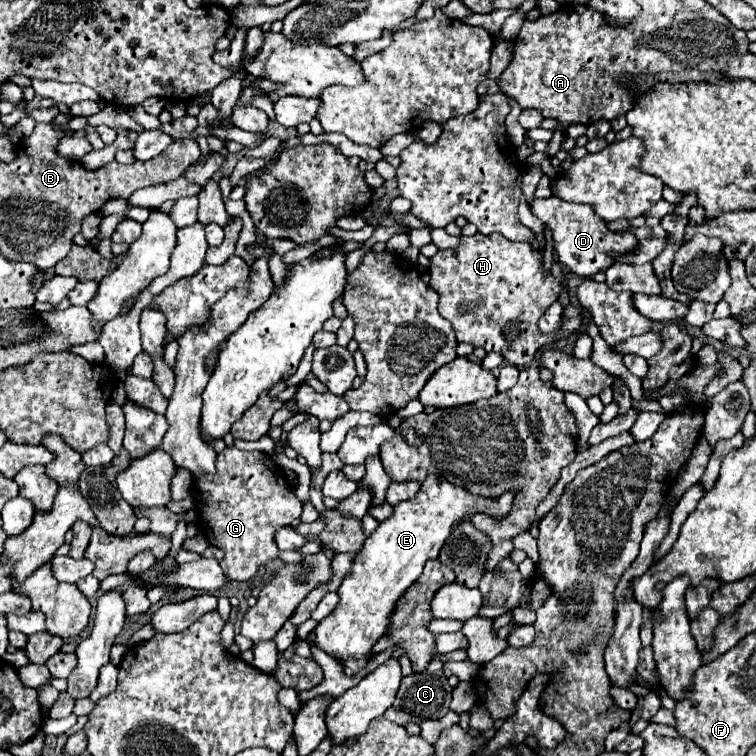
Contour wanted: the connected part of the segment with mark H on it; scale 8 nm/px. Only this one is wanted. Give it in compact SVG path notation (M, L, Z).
M498 232L460 236L456 250L438 250L430 258L428 274L430 286L440 294L438 312L452 324L458 342L496 352L518 368L528 366L538 350L552 344L554 338L566 338L580 330L582 318L576 306L564 310L564 322L556 334L542 334L538 330L538 318L558 300L566 282L558 282L552 274L544 272L538 248L528 242L512 242Z

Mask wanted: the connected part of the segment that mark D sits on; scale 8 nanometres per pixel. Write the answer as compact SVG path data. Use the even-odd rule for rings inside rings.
M550 196L546 200L534 200L530 204L530 210L552 230L554 248L558 252L560 264L568 268L570 272L588 278L596 272L606 272L608 266L612 266L614 256L612 254L624 254L636 250L636 236L630 232L612 232L608 230L606 222L592 212L592 206L586 204L568 204L556 196Z

